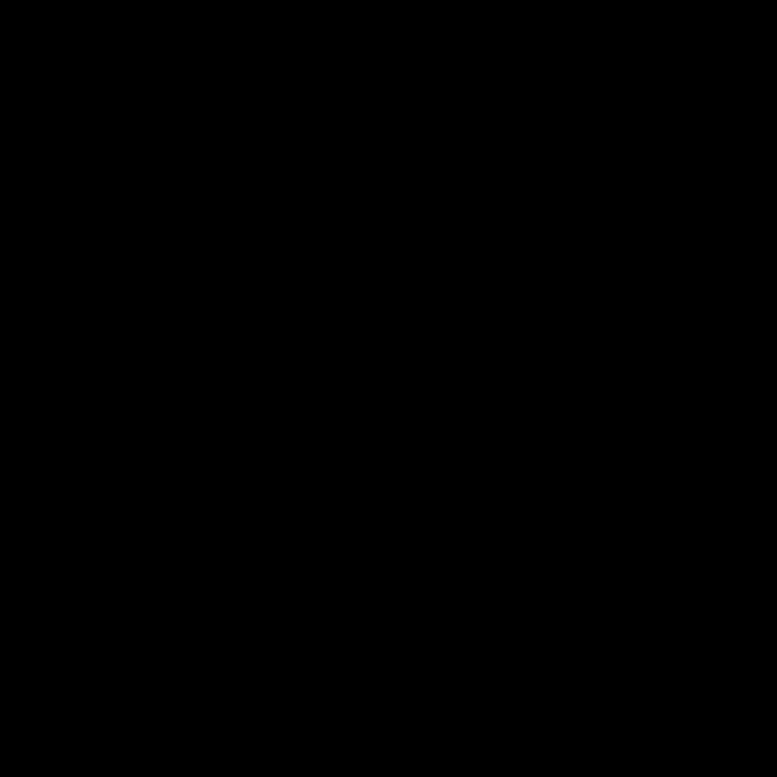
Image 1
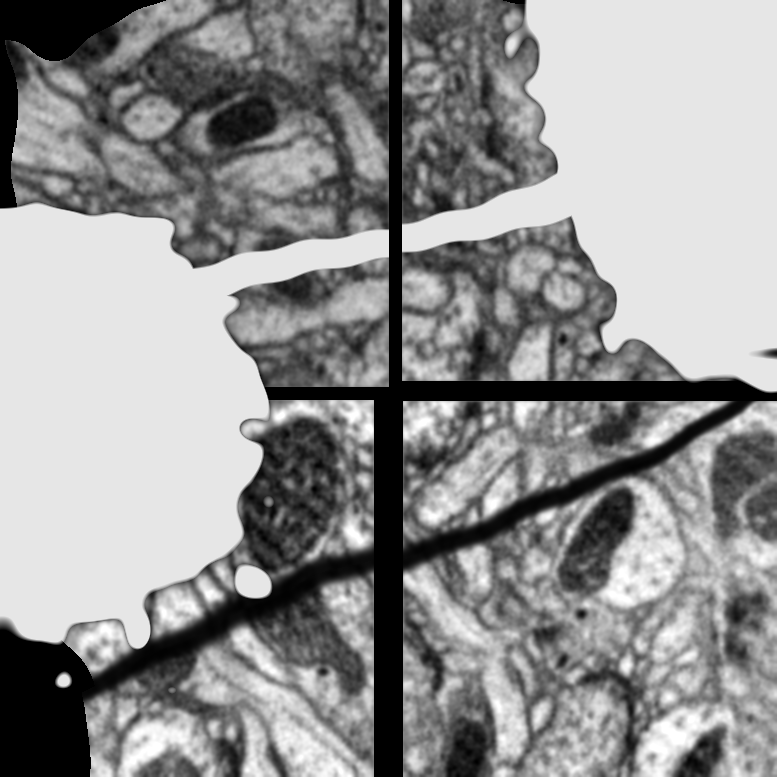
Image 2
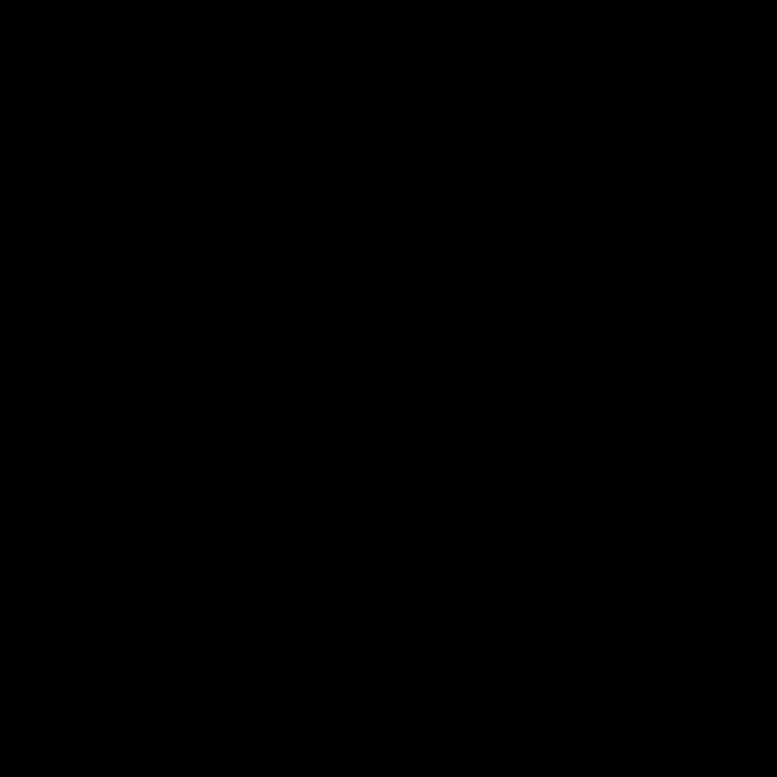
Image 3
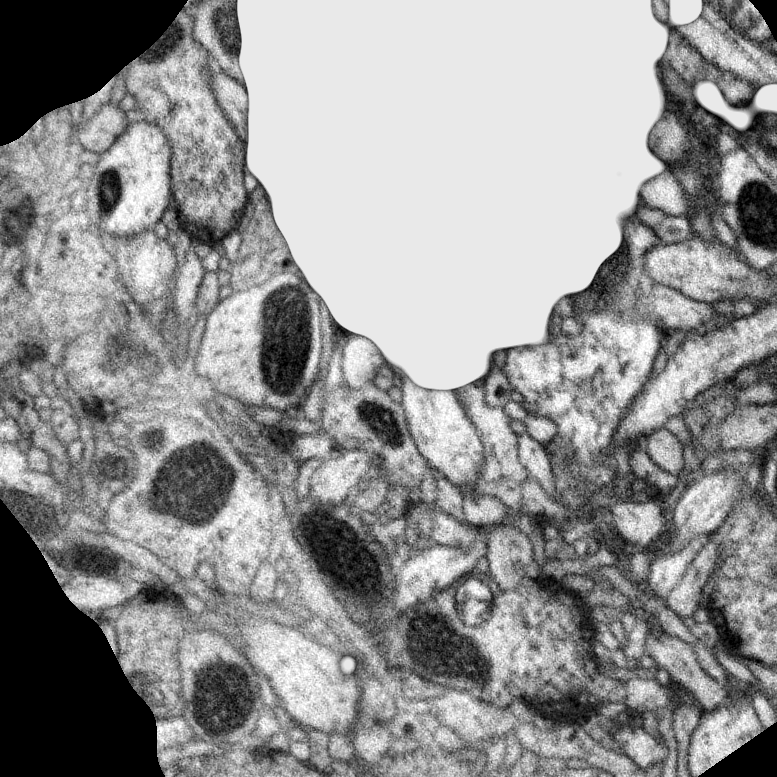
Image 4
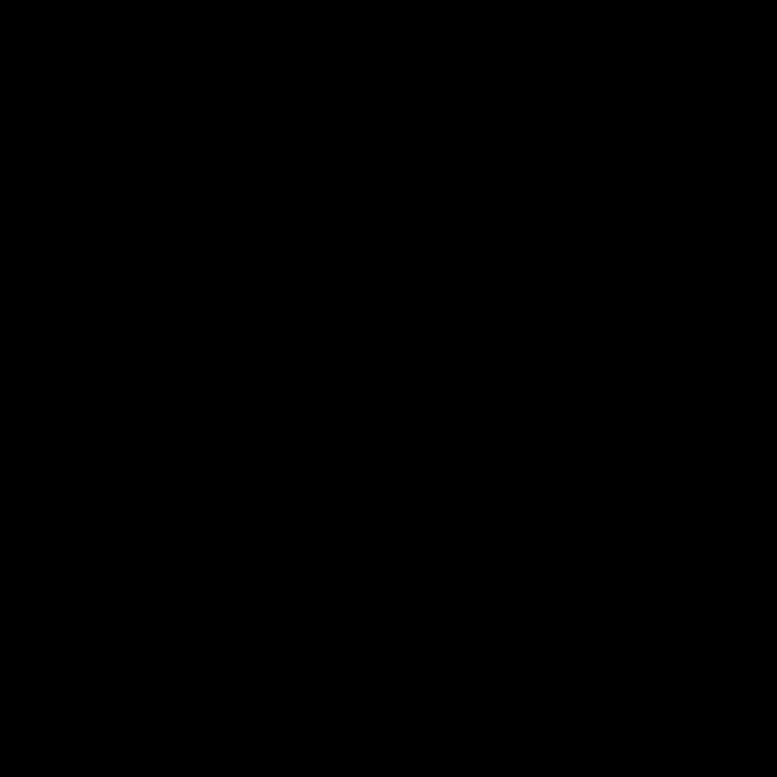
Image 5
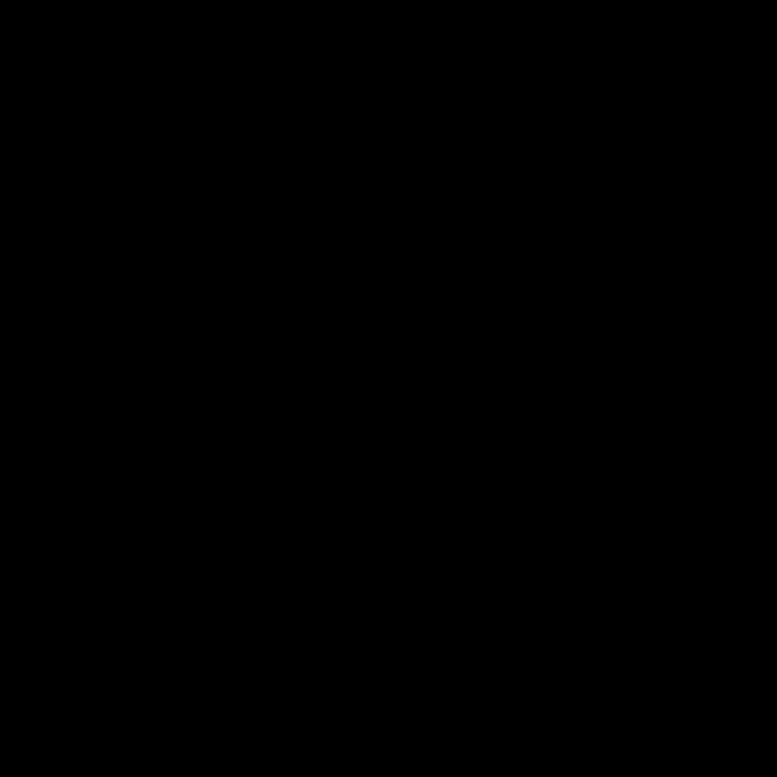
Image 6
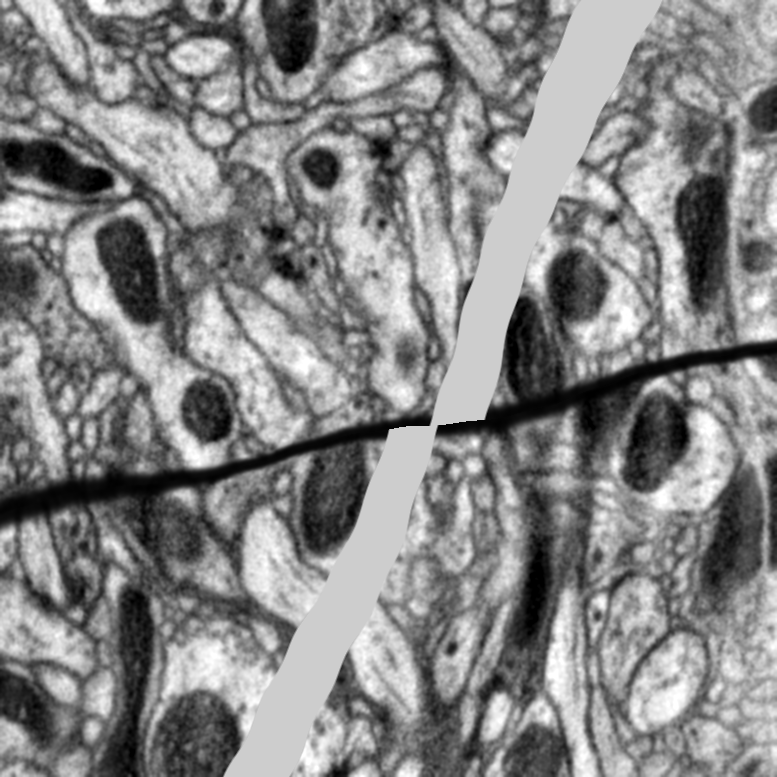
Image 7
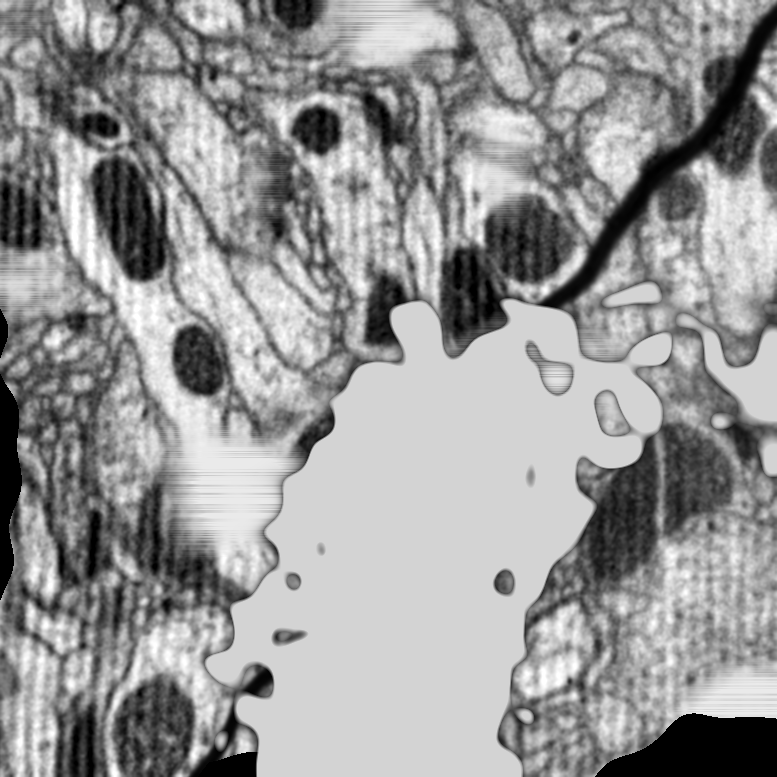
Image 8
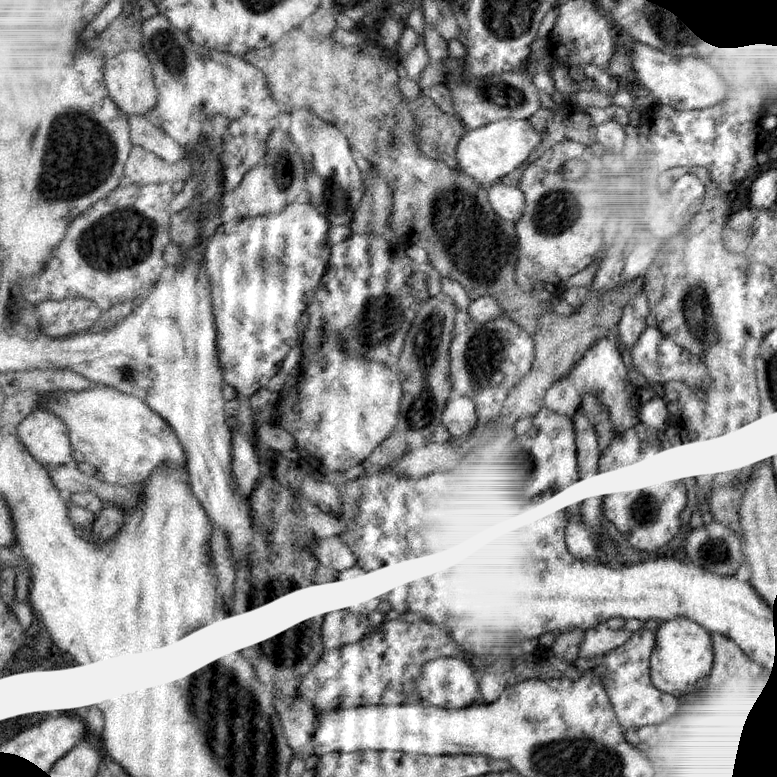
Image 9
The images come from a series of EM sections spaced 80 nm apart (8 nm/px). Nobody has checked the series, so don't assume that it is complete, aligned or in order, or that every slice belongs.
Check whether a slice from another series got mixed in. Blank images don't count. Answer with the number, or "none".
9

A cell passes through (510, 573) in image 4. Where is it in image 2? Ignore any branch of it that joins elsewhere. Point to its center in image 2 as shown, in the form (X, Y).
(525, 269)

